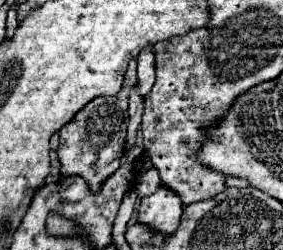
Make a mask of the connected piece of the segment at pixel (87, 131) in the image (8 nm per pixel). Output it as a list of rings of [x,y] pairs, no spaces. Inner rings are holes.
[[[132,59],[126,71],[126,79],[122,91],[114,97],[98,97],[92,99],[86,107],[82,107],[74,121],[66,123],[60,129],[60,147],[56,149],[60,161],[62,177],[82,177],[88,183],[92,193],[98,193],[102,183],[114,175],[120,167],[120,159],[124,155],[124,139],[126,139],[126,111],[128,111],[128,95],[130,87],[136,85],[136,61]]]

